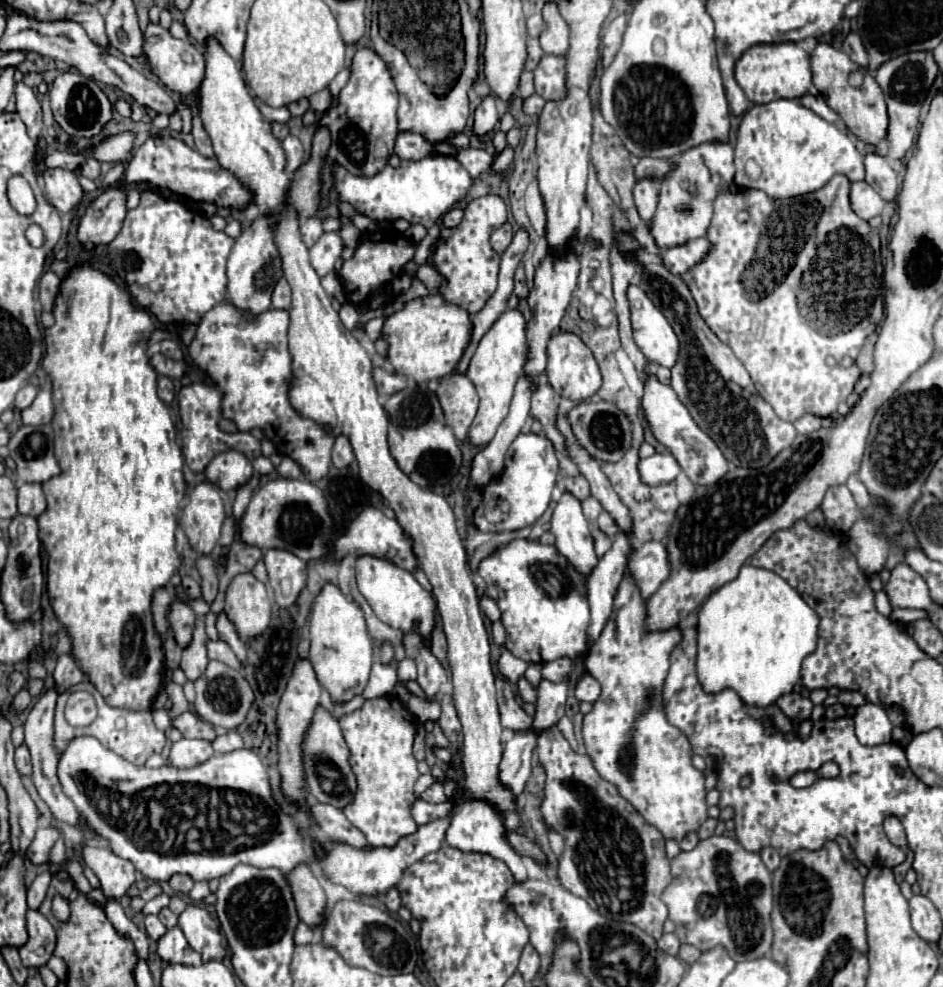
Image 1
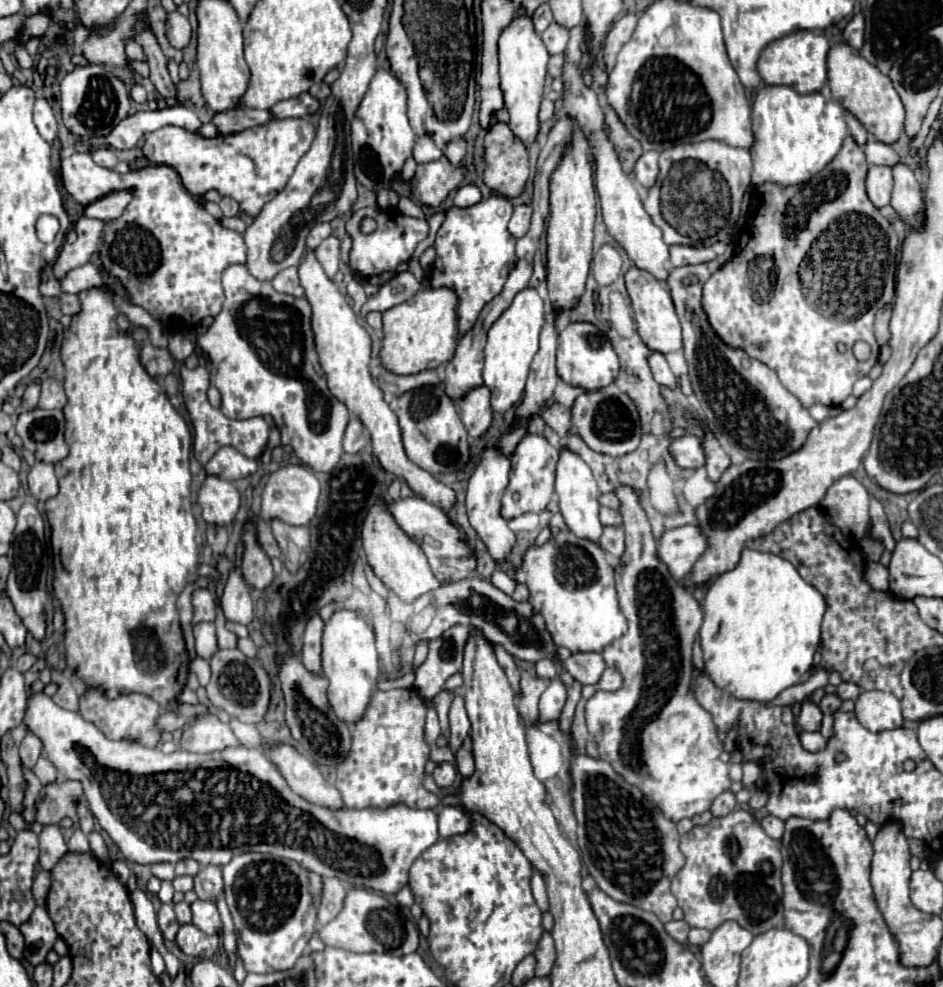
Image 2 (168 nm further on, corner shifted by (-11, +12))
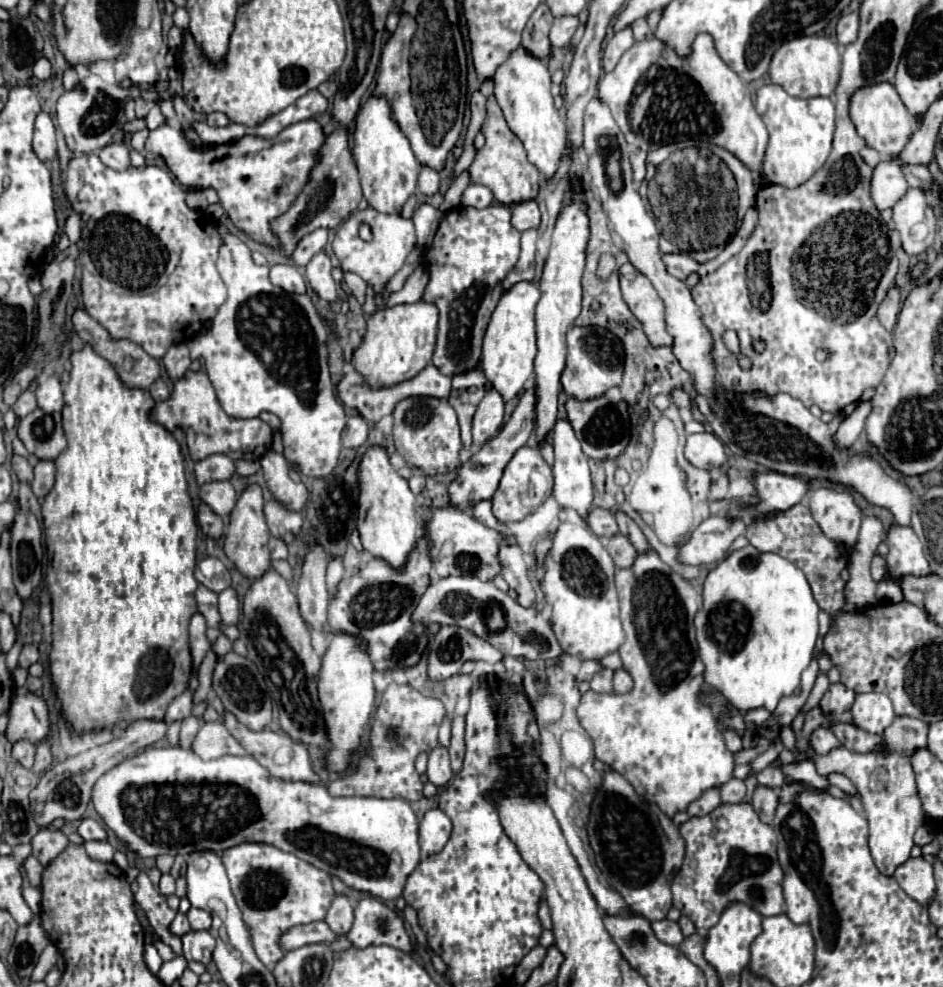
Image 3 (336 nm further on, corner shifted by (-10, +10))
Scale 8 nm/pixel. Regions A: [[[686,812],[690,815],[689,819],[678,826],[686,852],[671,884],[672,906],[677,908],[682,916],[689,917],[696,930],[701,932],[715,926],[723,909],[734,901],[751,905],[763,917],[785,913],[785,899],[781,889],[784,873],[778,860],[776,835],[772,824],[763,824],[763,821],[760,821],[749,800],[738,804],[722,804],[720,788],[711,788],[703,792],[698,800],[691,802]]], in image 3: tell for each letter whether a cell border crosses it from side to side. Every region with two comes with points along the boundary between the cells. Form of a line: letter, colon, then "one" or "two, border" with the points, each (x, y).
A: two, border (721, 804), (718, 804), (705, 815), (689, 816)

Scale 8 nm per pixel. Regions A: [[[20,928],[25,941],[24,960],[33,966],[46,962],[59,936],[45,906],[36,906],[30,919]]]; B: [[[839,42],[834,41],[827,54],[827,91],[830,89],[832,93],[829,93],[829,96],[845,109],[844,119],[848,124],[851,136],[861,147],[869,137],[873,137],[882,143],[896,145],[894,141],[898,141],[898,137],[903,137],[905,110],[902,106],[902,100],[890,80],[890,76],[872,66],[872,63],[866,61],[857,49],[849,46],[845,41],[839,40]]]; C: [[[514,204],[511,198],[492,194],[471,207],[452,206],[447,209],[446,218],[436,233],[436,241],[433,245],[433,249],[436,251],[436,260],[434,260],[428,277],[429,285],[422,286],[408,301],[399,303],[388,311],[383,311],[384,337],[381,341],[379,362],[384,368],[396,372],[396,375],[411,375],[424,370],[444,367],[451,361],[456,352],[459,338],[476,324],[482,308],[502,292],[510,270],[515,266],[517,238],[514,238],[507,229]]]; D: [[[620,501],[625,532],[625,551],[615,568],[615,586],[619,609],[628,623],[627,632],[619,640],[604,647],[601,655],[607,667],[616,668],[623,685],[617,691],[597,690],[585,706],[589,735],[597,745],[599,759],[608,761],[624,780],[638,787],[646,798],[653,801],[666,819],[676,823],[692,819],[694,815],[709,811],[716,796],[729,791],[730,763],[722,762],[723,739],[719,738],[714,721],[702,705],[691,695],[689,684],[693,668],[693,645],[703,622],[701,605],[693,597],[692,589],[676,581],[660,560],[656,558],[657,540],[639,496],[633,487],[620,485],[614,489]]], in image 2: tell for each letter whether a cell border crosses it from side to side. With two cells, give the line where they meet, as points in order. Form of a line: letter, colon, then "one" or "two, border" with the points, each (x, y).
A: one
B: two, border (845, 110), (864, 127), (870, 136)
C: two, border (429, 285), (434, 287), (448, 286), (455, 292), (458, 300), (456, 308), (458, 338)
D: one

